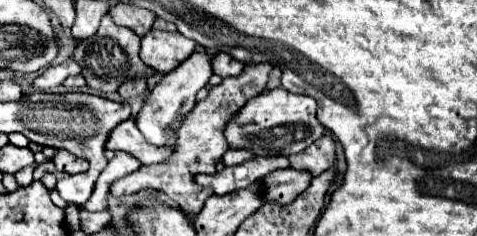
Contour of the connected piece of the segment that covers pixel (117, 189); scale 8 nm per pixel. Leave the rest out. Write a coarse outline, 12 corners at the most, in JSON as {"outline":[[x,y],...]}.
{"outline":[[271,63],[225,77],[183,119],[173,155],[117,179],[111,195],[169,195],[197,215],[195,183],[229,149],[231,117],[267,87]]}

